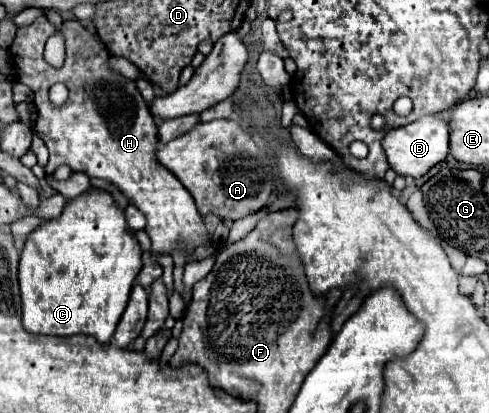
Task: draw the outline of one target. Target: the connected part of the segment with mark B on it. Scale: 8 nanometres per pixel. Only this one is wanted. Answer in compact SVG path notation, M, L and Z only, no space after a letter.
M437 115L421 117L415 123L409 123L405 127L397 127L393 131L387 131L383 137L383 149L389 161L389 167L403 177L419 179L423 177L433 165L445 161L449 153L449 125L445 119Z

